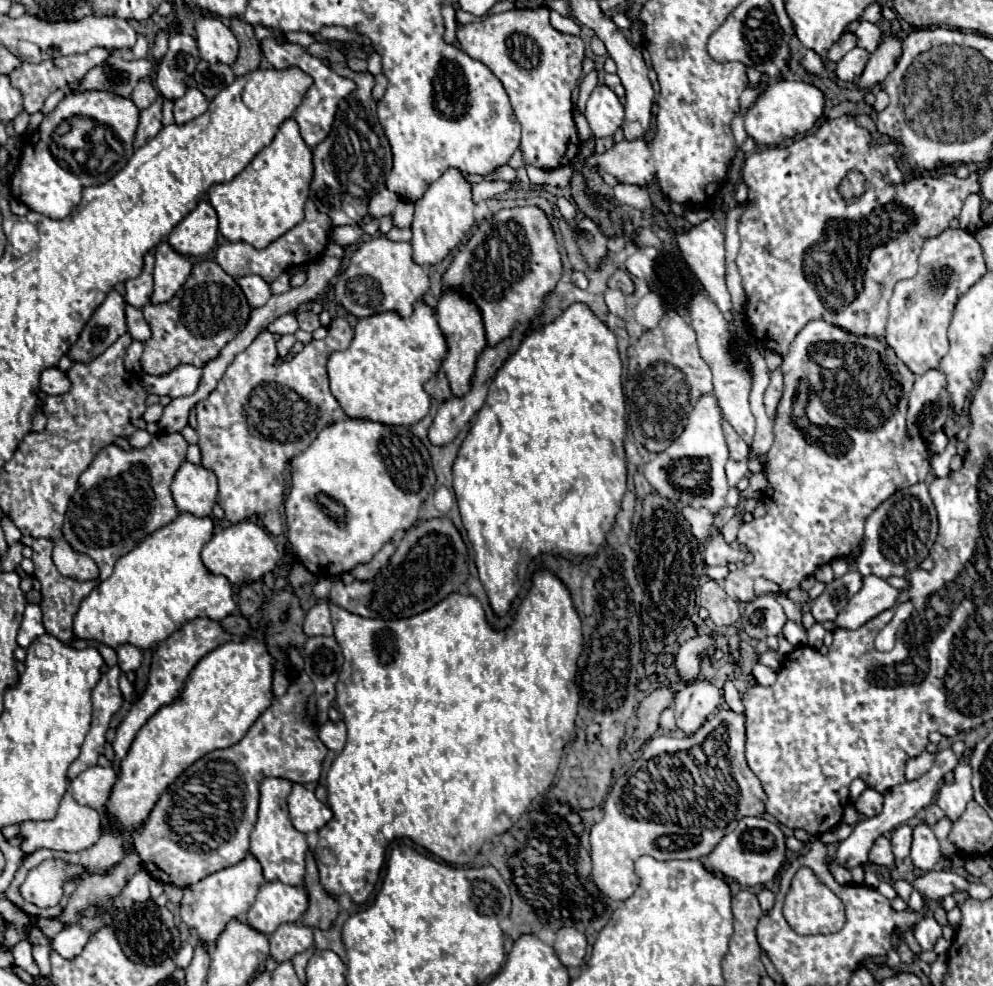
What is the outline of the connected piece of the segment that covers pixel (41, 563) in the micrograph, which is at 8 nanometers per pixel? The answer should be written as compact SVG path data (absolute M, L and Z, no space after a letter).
M37 538L33 542L33 564L35 564L35 578L41 582L41 610L43 610L43 624L45 624L45 630L47 634L63 640L63 642L73 642L77 640L75 634L73 634L73 616L79 608L79 602L95 588L91 586L91 582L79 582L75 578L67 578L67 576L61 576L59 570L55 568L53 560L51 560L51 542L49 538Z

